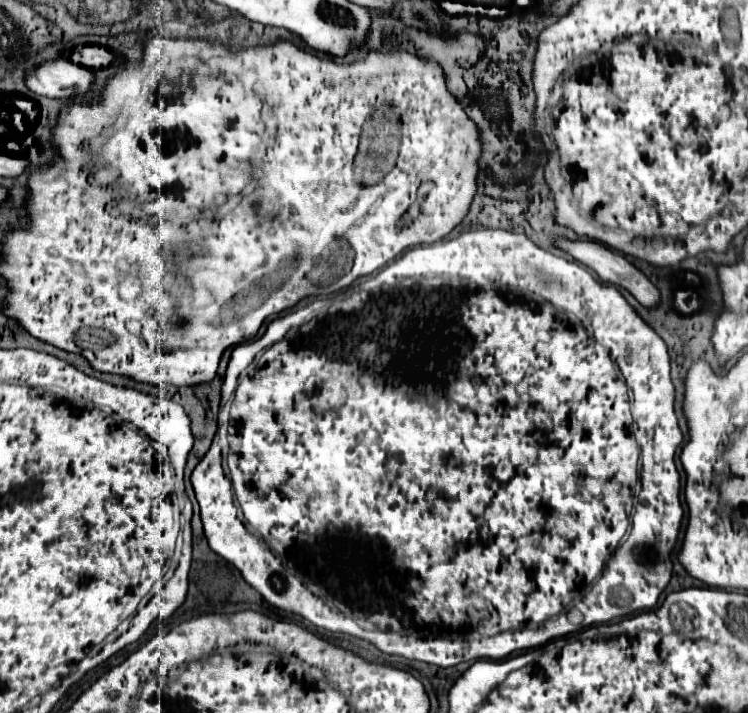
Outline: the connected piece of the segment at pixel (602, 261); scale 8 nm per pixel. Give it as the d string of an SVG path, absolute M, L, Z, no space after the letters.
M557 235L553 241L555 241L555 247L557 247L557 249L569 253L575 261L579 261L579 263L583 263L585 267L593 269L593 271L599 275L599 279L601 279L603 283L615 283L615 285L619 285L619 287L625 287L625 289L627 289L641 305L645 305L645 307L657 305L657 301L659 301L659 291L653 287L653 283L651 283L627 257L623 257L623 255L619 255L619 253L613 253L611 249L607 249L605 245L601 245L601 243L597 243L597 241L567 239L567 237L563 237L563 235Z

